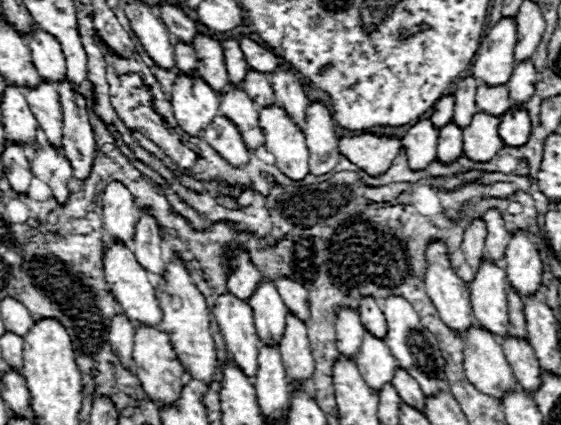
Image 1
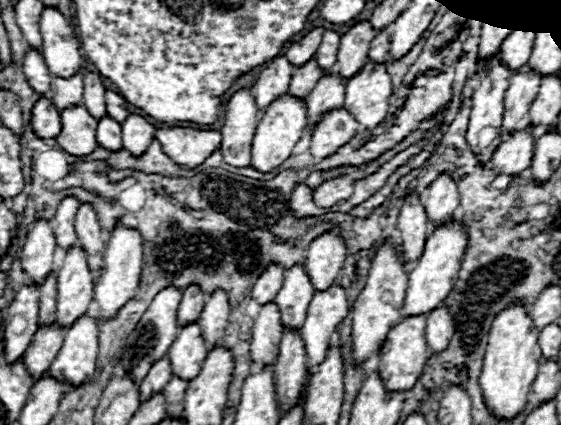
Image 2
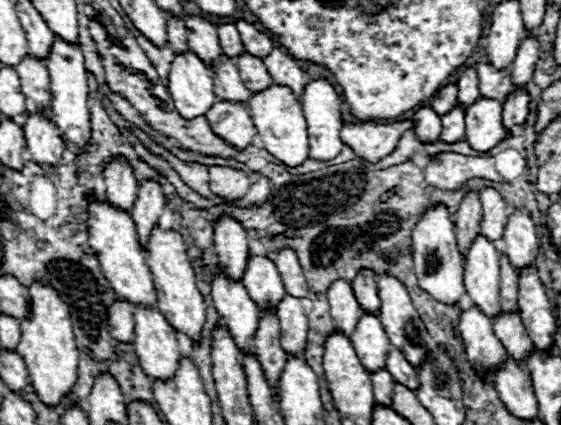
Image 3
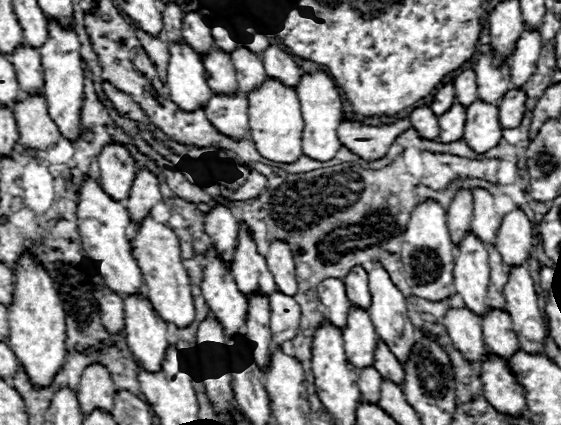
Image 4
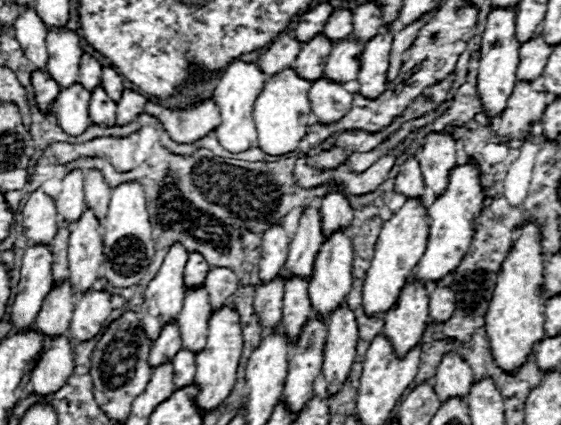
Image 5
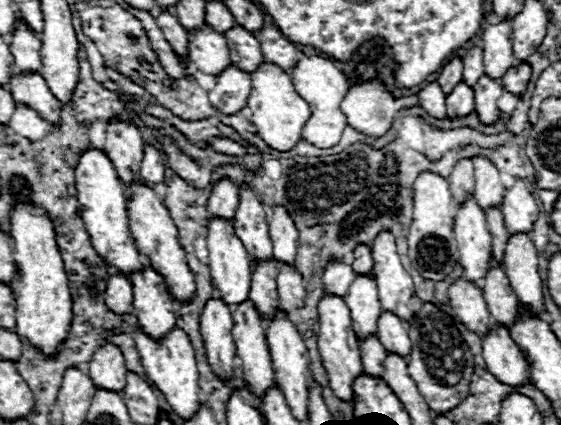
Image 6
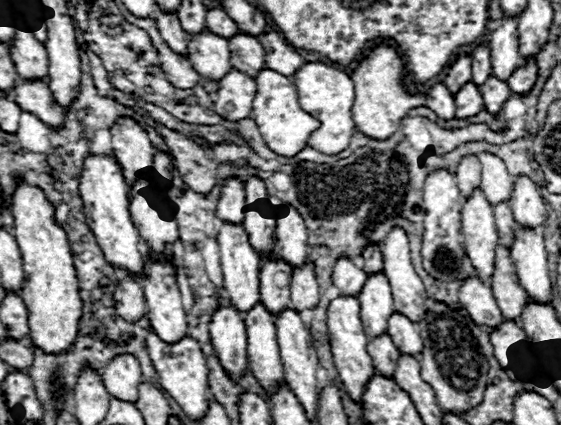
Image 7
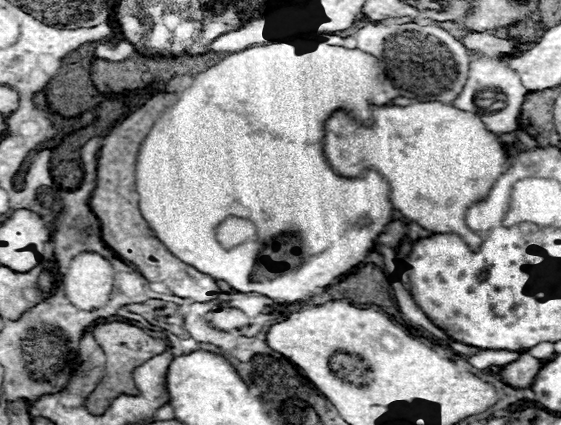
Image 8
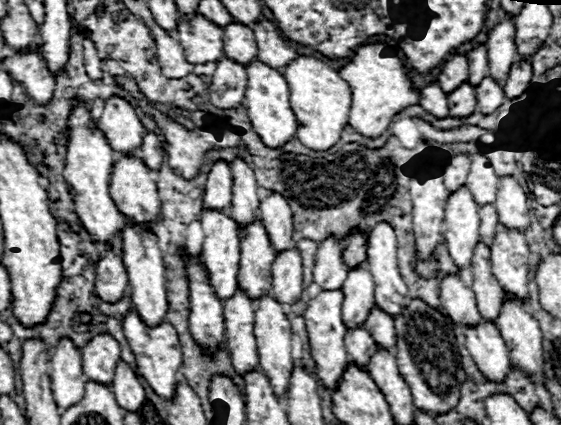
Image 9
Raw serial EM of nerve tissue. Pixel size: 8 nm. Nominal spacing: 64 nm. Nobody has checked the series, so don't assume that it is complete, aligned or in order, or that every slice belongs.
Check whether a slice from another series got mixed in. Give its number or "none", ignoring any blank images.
8

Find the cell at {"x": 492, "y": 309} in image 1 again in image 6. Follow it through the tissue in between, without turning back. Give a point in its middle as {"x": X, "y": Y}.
{"x": 472, "y": 231}

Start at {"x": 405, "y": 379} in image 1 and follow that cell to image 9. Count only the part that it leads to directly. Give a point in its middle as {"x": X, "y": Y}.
{"x": 380, "y": 325}

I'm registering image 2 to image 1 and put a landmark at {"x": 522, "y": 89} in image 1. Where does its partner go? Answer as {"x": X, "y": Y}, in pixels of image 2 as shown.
{"x": 38, "y": 89}

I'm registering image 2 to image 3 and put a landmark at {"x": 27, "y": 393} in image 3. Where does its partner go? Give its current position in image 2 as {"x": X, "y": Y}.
{"x": 533, "y": 393}

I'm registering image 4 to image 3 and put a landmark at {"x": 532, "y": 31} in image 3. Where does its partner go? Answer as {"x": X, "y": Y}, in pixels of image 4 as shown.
{"x": 530, "y": 41}

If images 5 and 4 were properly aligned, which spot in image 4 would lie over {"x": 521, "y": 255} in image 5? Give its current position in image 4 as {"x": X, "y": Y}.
{"x": 32, "y": 253}

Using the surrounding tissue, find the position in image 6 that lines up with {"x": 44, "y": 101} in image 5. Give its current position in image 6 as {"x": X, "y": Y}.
{"x": 516, "y": 101}

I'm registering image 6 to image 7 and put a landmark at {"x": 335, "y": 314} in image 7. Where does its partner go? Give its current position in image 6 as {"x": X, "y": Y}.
{"x": 322, "y": 303}

